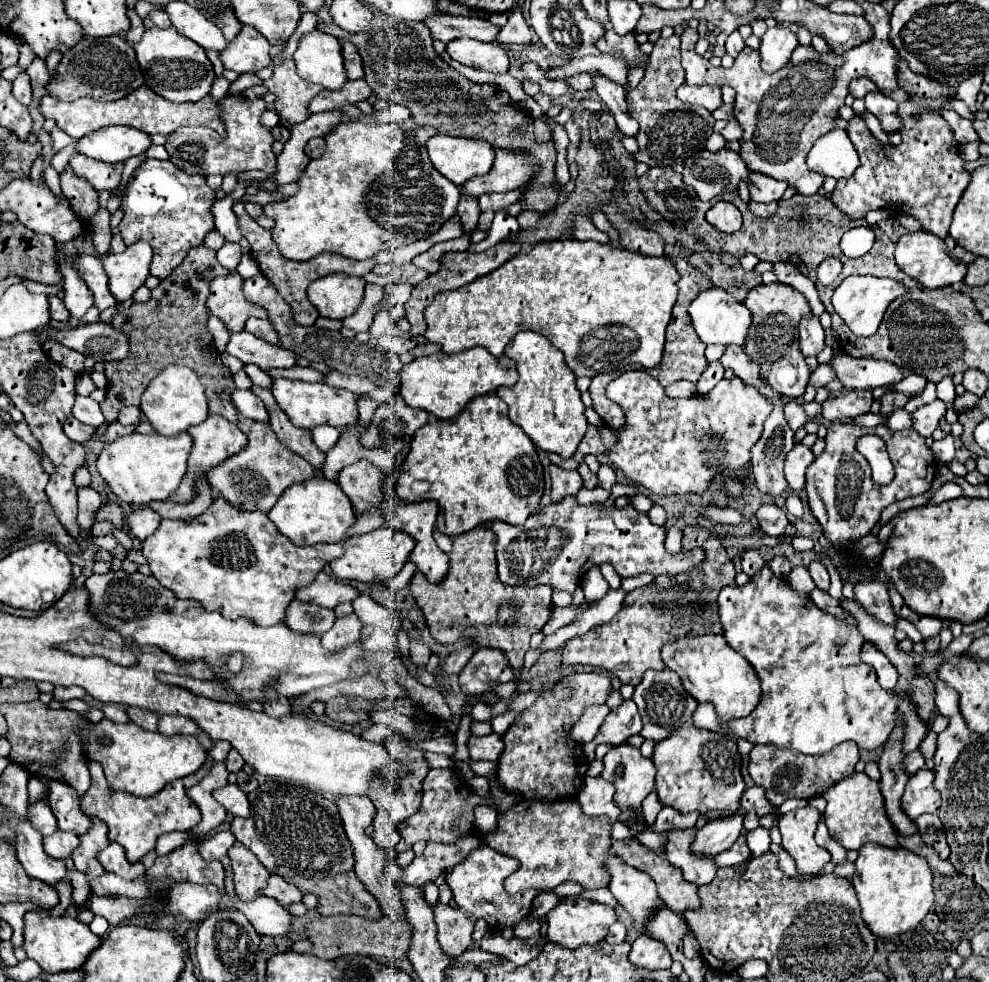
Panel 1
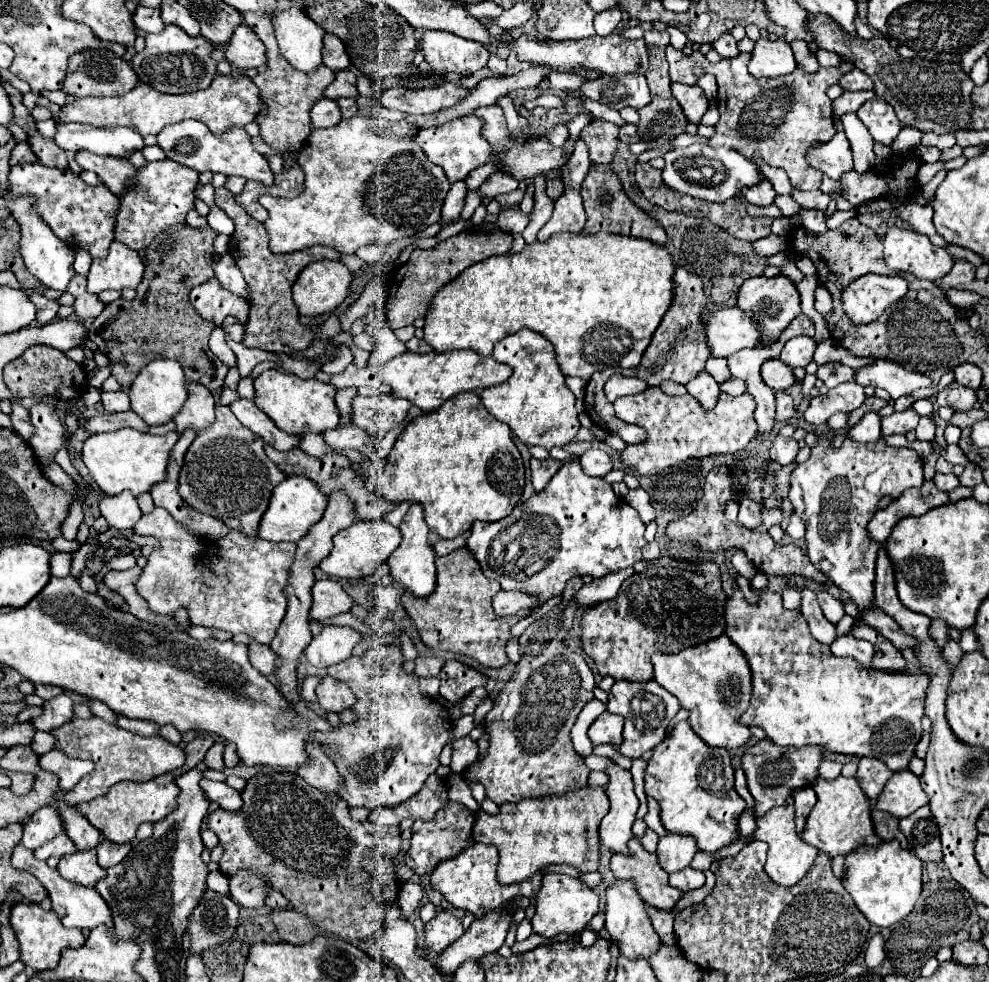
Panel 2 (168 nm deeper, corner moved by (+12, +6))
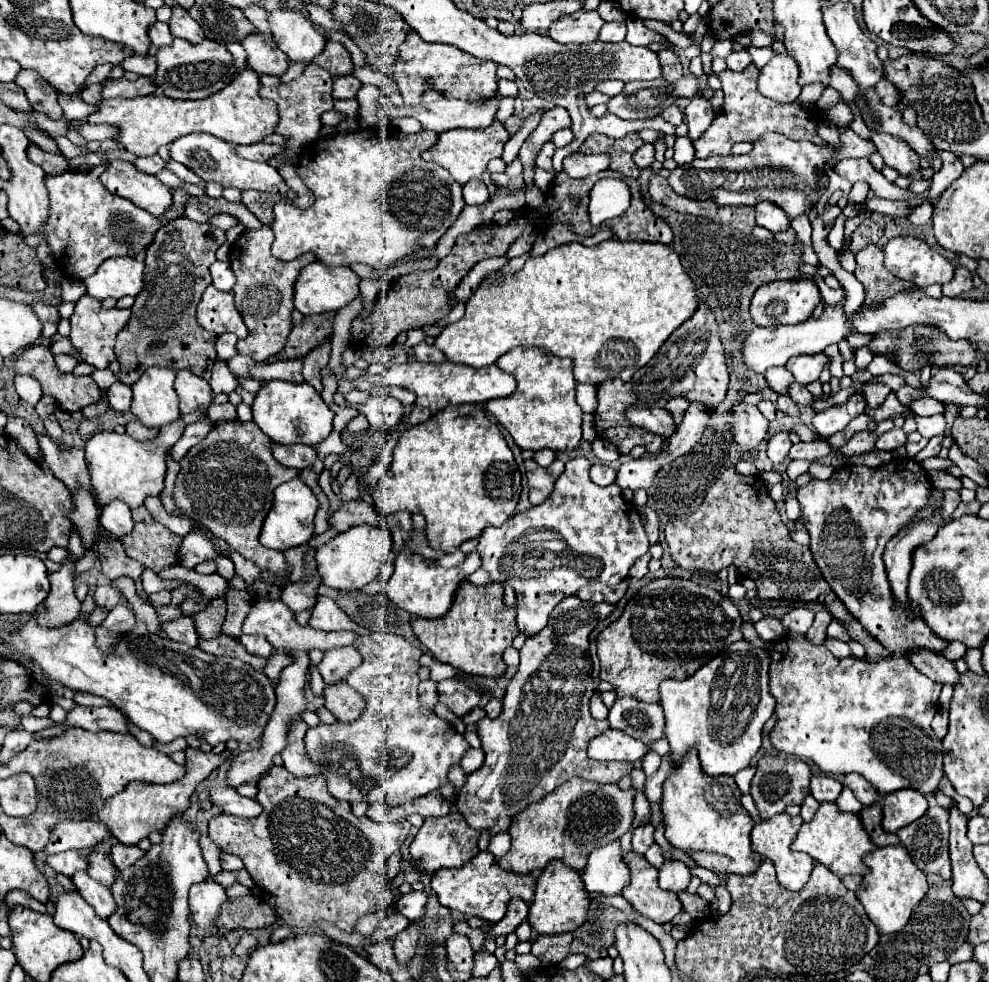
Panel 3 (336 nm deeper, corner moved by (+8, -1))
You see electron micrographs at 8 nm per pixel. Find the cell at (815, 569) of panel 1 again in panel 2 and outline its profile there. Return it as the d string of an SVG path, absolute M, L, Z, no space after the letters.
M818 592L818 602L824 610L824 616L830 620L830 622L838 622L842 616L844 616L844 608L842 608L842 602L832 598L828 592Z

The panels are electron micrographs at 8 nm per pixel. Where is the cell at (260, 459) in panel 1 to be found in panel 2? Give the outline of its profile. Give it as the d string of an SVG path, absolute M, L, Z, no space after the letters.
M218 404L214 424L200 430L184 456L178 492L198 512L222 520L228 528L244 532L248 538L256 538L270 494L284 478L286 474L266 456L260 436L244 428L228 406Z

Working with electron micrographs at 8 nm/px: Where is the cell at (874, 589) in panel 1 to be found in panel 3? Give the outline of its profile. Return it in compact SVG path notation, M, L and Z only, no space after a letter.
M912 651L912 655L906 657L920 673L928 675L932 681L950 685L958 683L958 671L954 663L948 661L944 655L936 655L934 651Z

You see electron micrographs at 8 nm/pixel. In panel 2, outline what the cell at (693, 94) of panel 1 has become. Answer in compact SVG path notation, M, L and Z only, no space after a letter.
M672 84L672 94L682 106L682 112L686 114L686 120L690 124L700 124L700 118L708 110L708 100L700 86L686 86L686 84Z

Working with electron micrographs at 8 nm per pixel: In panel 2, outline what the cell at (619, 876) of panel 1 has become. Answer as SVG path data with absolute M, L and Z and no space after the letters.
M616 880L608 890L606 890L606 930L612 936L614 942L618 942L620 952L630 958L650 958L654 952L660 948L660 936L654 932L652 922L644 910L644 902L640 900L638 892L632 888L632 884L624 880Z

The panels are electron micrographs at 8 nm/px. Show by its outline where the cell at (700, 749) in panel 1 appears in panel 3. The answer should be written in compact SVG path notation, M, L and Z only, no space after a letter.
M692 751L680 767L670 767L662 789L660 807L664 813L664 833L674 847L686 851L700 867L714 873L748 875L758 869L762 857L750 847L754 821L740 803L742 793L732 775L716 775L716 779L708 779L708 775L700 771L696 751Z

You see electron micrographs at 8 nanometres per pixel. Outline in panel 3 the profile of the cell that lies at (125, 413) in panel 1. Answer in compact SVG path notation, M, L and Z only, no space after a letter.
M116 381L108 391L108 401L110 401L110 409L118 411L118 413L126 413L130 411L130 403L132 403L132 389L120 381Z

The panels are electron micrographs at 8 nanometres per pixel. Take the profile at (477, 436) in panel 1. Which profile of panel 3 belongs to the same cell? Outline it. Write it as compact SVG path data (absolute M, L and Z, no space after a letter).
M464 403L460 407L446 407L444 411L434 413L428 421L402 431L394 447L392 465L378 481L372 498L374 508L384 517L396 511L422 513L426 517L426 537L430 547L446 553L468 539L476 539L484 527L498 527L506 523L516 511L520 491L522 475L500 427L484 409Z

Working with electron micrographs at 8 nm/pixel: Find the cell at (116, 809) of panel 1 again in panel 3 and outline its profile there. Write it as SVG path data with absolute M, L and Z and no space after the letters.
M186 749L186 775L180 781L168 783L168 785L150 785L142 781L132 781L126 785L124 791L114 795L104 803L104 807L98 811L98 821L108 827L112 837L124 845L138 845L140 839L148 837L150 831L164 831L172 815L186 811L190 807L190 795L198 787L202 779L206 779L214 769L218 769L228 757L224 753L204 753L202 749Z

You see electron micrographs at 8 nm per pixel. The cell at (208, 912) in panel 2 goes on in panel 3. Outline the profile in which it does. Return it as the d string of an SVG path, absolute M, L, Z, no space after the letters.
M204 881L190 889L190 911L192 919L202 931L216 931L216 919L220 917L220 907L226 901L226 891L214 881Z

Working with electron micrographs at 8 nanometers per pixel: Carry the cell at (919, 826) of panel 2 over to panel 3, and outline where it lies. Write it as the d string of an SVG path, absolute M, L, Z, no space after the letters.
M934 805L926 811L926 815L916 819L916 823L902 827L896 835L908 849L918 869L938 873L942 879L950 879L948 831L948 811L940 805Z

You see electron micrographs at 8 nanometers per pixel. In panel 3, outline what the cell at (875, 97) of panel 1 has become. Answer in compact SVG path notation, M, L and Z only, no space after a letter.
M872 131L870 139L874 141L878 153L884 157L884 163L888 167L898 169L898 173L902 175L912 175L914 179L932 177L934 171L920 169L920 161L918 161L920 157L912 151L912 147L908 147L908 143L904 143L904 139L896 139L894 135L880 133L880 131Z

